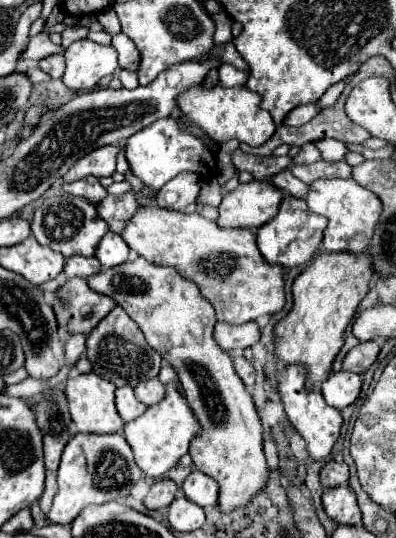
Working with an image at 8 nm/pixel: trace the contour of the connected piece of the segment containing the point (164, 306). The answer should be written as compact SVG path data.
M138 257L132 263L126 261L112 269L102 269L100 273L88 277L88 285L98 293L112 295L116 303L124 307L124 311L138 323L138 327L146 335L148 345L160 351L162 357L178 371L188 405L192 407L202 425L202 433L190 445L190 457L202 473L210 475L218 483L220 511L232 513L238 507L246 507L266 487L268 481L268 465L262 451L262 425L250 393L246 391L242 379L232 367L232 359L216 345L212 337L212 329L216 323L214 307L208 303L208 299L202 297L200 289L192 281L182 279L176 269L154 265L144 257Z

